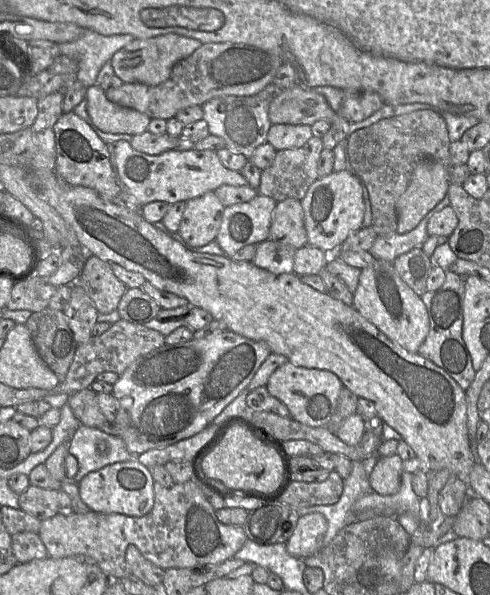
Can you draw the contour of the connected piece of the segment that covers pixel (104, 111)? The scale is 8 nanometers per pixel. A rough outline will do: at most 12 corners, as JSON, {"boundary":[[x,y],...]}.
{"boundary":[[88,87],[88,115],[101,131],[134,136],[148,130],[147,115],[111,102]]}

